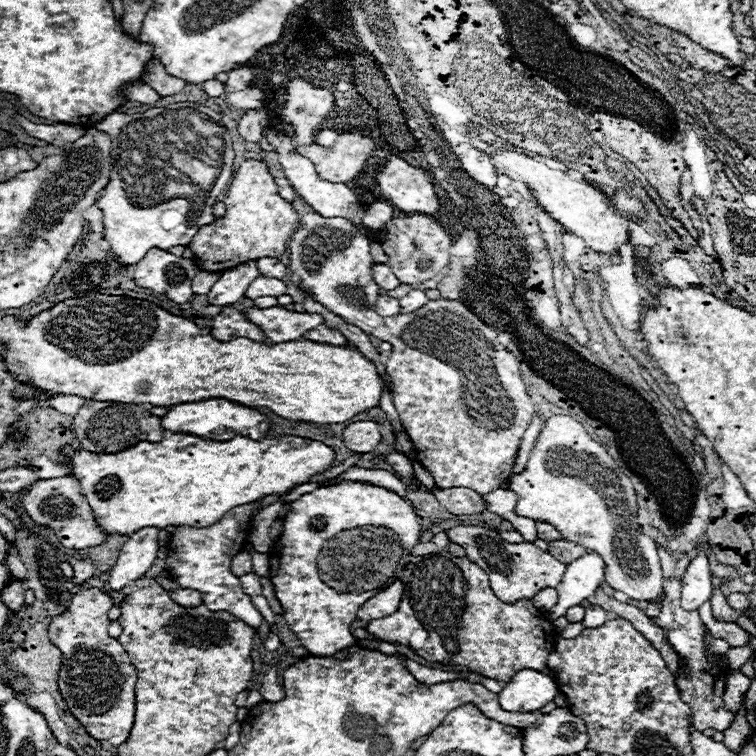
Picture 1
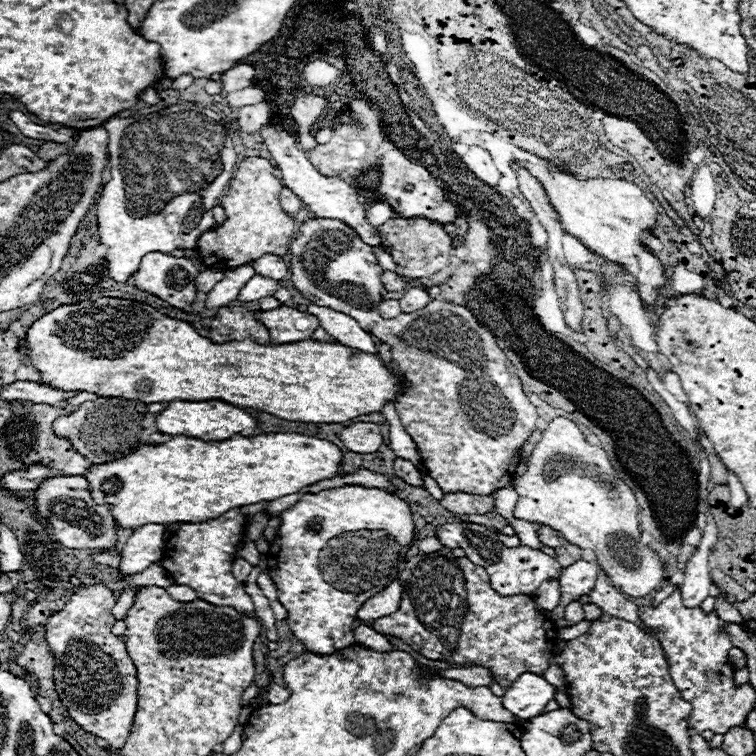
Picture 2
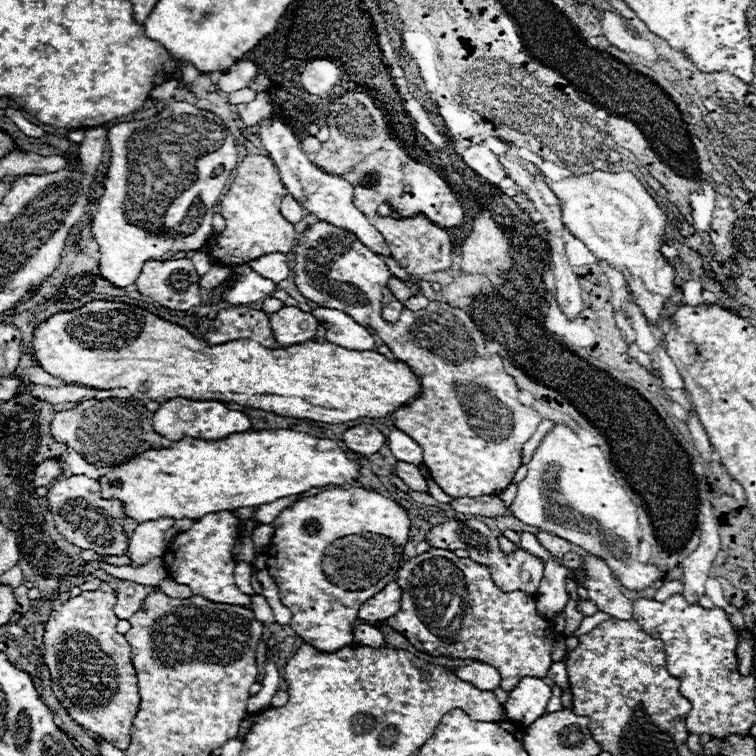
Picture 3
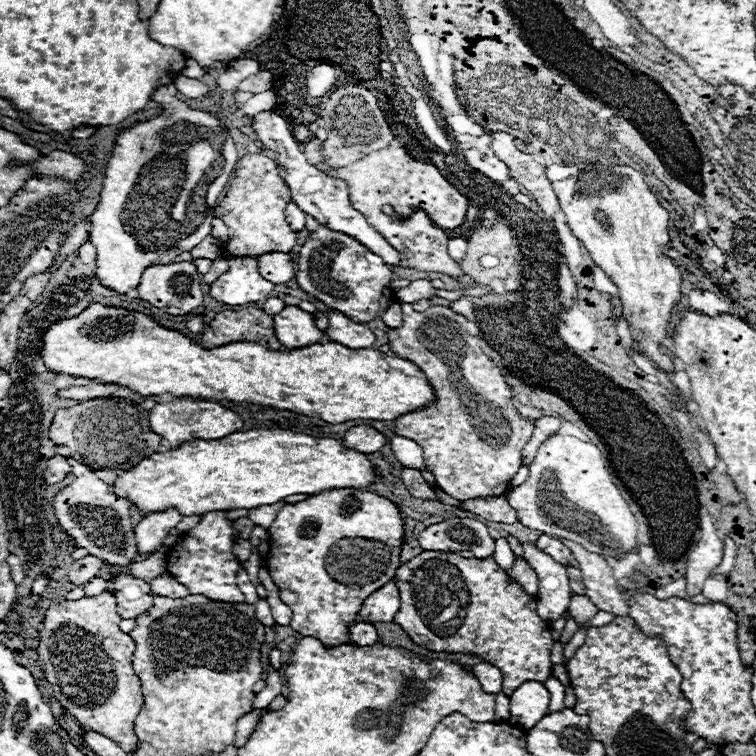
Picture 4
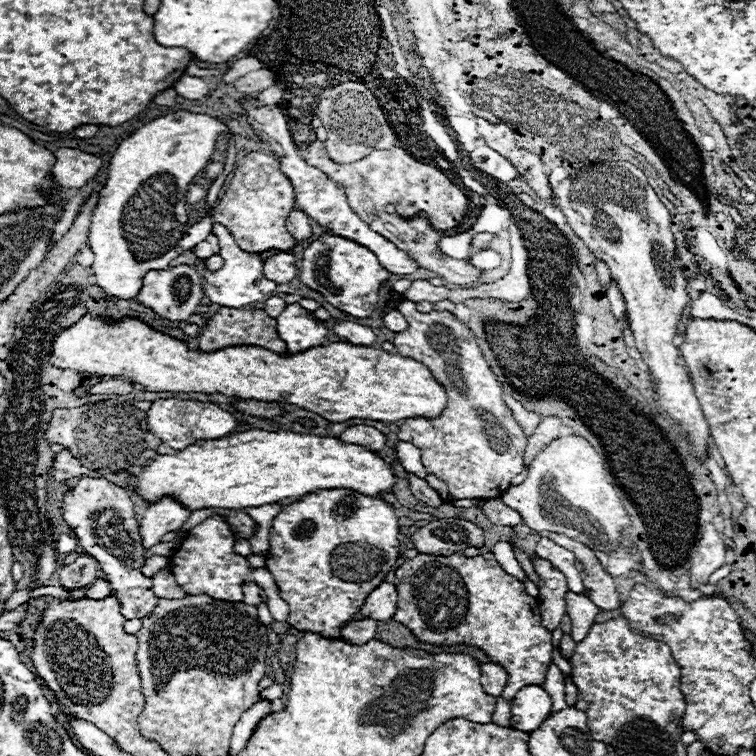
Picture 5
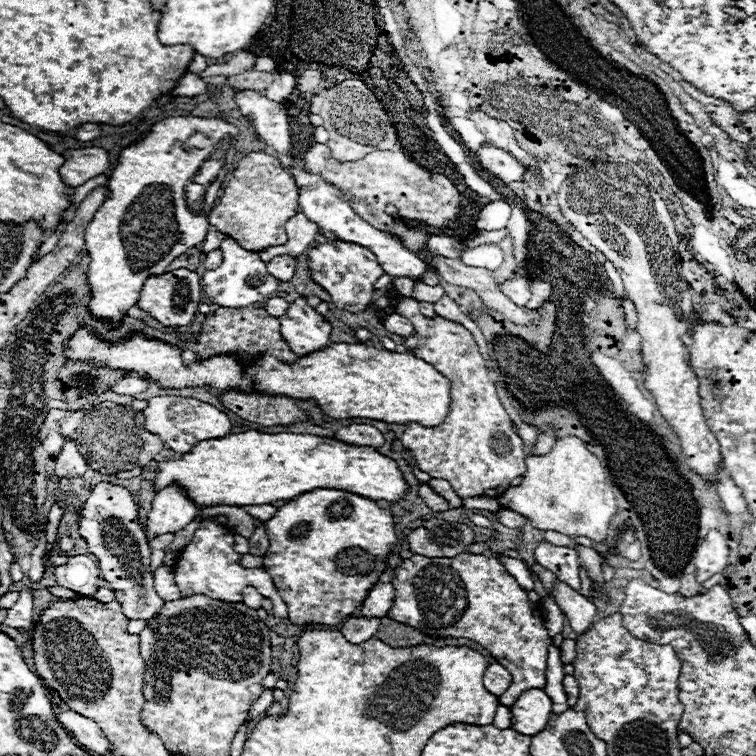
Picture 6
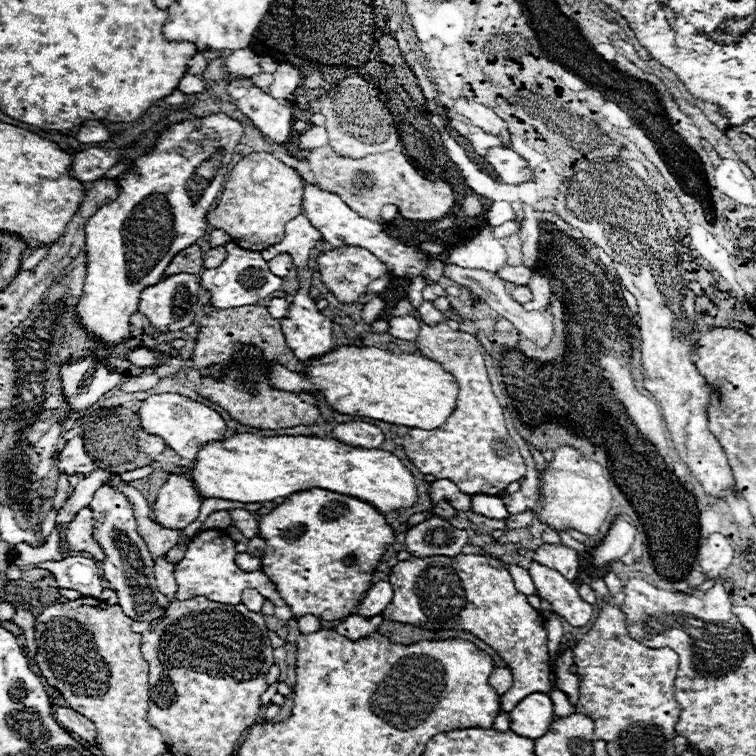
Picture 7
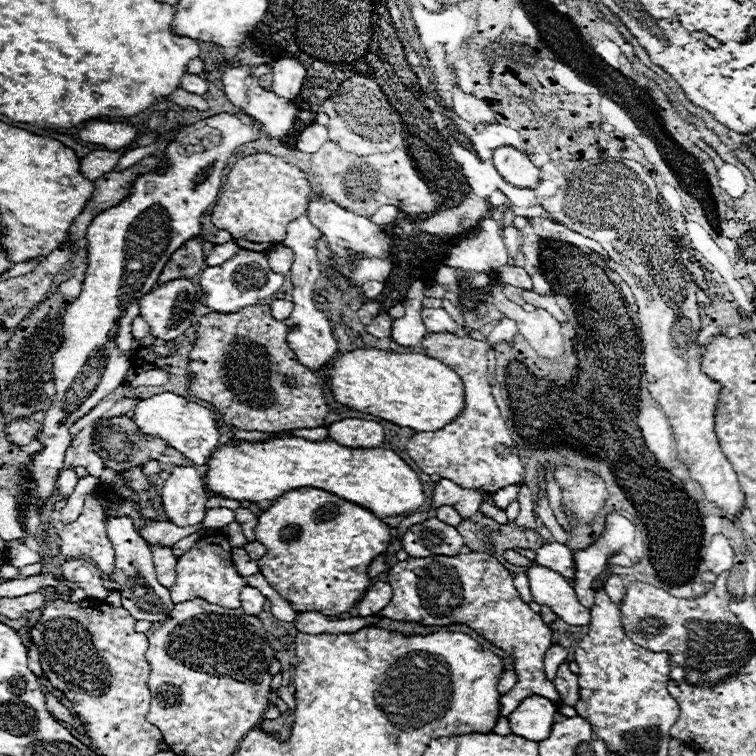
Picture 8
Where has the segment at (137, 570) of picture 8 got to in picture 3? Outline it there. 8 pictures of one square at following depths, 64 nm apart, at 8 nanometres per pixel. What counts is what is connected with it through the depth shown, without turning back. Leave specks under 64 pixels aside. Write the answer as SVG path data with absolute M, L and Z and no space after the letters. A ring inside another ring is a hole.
M72 476L56 482L48 492L50 510L54 510L54 522L64 538L78 546L102 556L124 556L128 552L128 536L124 532L124 508L120 500L106 500L100 492L100 482L88 476ZM122 580L116 588L116 606L114 606L114 612L120 620L128 620L132 614L136 614L144 600L148 598L148 588L142 586L142 584L136 584L136 582L128 582L128 580Z

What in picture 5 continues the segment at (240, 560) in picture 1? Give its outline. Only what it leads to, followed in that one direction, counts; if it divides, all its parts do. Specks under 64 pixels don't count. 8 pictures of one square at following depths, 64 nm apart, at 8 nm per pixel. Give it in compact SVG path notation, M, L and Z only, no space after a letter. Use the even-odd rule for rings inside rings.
M246 582L246 584L242 584L242 592L244 595L243 602L245 604L258 606L258 604L262 602L260 588L258 588L256 584L252 584L252 582Z

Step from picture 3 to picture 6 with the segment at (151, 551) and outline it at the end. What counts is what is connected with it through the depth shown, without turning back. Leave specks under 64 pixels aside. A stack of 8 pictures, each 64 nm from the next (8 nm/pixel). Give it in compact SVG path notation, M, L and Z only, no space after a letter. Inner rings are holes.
M178 486L162 488L152 502L152 508L146 518L146 536L156 536L164 532L178 532L190 524L198 514L198 506L188 494Z

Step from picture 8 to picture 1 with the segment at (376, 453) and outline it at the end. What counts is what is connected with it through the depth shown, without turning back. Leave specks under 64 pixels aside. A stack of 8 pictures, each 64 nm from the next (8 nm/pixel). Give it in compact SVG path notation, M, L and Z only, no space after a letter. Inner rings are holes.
M174 434L162 442L140 442L118 454L98 456L76 448L66 448L64 454L66 460L74 466L72 476L80 480L82 494L88 498L96 520L108 534L132 534L146 526L204 528L218 522L228 510L236 506L250 504L266 496L284 494L300 484L306 484L312 476L330 470L336 458L336 452L324 442L300 436L280 436L264 440L234 436L232 440L216 442L190 434Z

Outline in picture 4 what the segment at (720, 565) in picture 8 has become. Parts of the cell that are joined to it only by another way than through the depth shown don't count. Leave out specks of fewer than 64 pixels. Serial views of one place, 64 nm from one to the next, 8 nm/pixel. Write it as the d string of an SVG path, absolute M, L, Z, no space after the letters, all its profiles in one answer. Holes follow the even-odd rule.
M710 518L700 520L700 540L695 549L688 553L686 562L686 592L690 596L700 594L704 580L710 578L712 570L722 562L724 544Z

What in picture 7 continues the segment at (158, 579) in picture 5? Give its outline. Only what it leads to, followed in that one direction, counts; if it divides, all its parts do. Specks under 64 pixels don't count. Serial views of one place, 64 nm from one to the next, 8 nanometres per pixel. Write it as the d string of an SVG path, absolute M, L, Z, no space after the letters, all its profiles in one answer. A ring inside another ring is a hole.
M166 556L156 558L156 584L160 588L160 592L164 592L168 596L168 600L174 600L174 592L176 592L176 580L174 580L174 564L170 564L166 560Z

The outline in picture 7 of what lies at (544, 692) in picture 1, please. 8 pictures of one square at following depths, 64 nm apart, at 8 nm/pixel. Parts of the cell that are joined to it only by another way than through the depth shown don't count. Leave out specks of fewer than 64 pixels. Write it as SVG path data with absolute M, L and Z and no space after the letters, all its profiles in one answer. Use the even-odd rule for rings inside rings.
M534 692L532 696L520 700L520 704L510 712L510 730L524 738L536 740L548 732L552 720L554 708L550 696Z

